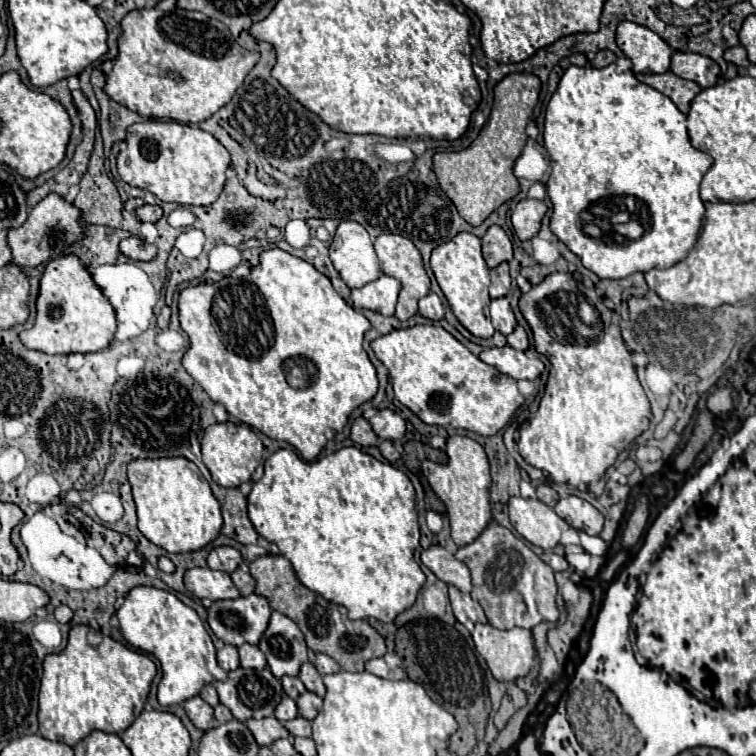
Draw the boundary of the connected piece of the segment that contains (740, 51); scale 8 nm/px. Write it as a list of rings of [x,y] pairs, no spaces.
[[[742,45],[726,49],[724,59],[730,61],[730,63],[734,63],[734,65],[740,65],[740,67],[750,67],[750,61],[748,61],[748,55],[746,55],[746,49],[744,49]]]

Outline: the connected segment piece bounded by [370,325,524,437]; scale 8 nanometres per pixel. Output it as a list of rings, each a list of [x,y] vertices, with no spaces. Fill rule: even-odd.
[[[440,325],[396,329],[372,341],[372,351],[390,373],[396,399],[428,425],[452,425],[478,435],[496,435],[524,403],[512,377],[482,363]]]

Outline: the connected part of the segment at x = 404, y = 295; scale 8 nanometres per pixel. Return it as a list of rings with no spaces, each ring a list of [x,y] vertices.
[[[380,235],[376,241],[374,241],[374,249],[376,249],[376,255],[378,255],[378,261],[380,261],[380,267],[384,271],[384,275],[388,277],[394,277],[402,283],[402,291],[400,291],[400,297],[398,297],[398,305],[396,305],[396,317],[400,321],[406,321],[410,319],[414,313],[418,313],[418,301],[430,291],[430,279],[424,271],[424,265],[422,265],[422,257],[418,253],[418,249],[414,247],[414,243],[402,235]]]

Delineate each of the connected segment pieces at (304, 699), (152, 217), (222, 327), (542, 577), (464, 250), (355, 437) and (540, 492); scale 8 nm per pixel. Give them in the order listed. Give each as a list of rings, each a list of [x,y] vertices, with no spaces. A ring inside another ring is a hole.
[[[304,691],[304,693],[298,697],[296,705],[298,705],[300,717],[306,717],[308,721],[312,721],[312,719],[318,715],[318,711],[322,709],[322,699],[320,699],[316,693]]]
[[[142,205],[136,209],[136,215],[140,221],[150,221],[156,223],[162,217],[162,209],[158,205]]]
[[[268,249],[268,251],[262,251],[260,255],[260,265],[252,269],[250,277],[224,277],[222,281],[216,281],[216,283],[200,283],[196,287],[186,287],[182,293],[180,293],[180,303],[178,303],[178,309],[180,309],[180,325],[182,329],[188,333],[190,337],[190,347],[182,359],[182,365],[184,369],[192,375],[192,379],[208,393],[208,397],[214,401],[214,403],[220,403],[226,407],[226,411],[236,417],[238,421],[258,429],[260,433],[264,433],[266,437],[274,439],[274,441],[286,441],[290,443],[292,447],[296,447],[296,451],[306,459],[306,461],[312,461],[316,459],[316,455],[324,449],[326,441],[330,441],[336,433],[342,431],[342,427],[346,425],[348,421],[348,415],[360,407],[362,403],[370,401],[376,391],[378,391],[378,377],[376,377],[376,369],[374,365],[370,363],[368,359],[368,353],[364,351],[362,347],[362,341],[364,341],[364,333],[372,327],[370,321],[360,313],[360,311],[354,311],[336,291],[334,287],[330,285],[330,279],[326,275],[322,275],[320,271],[316,271],[310,263],[306,263],[304,259],[300,257],[294,257],[286,251],[280,251],[280,249]],[[216,295],[222,295],[222,301],[216,301]]]
[[[492,521],[474,543],[460,547],[456,551],[456,557],[462,563],[466,563],[466,567],[470,569],[472,599],[476,599],[482,605],[488,617],[488,623],[492,627],[496,629],[512,629],[512,627],[532,629],[534,627],[534,617],[528,613],[522,593],[516,591],[516,579],[522,575],[522,571],[534,571],[534,593],[536,593],[534,597],[536,597],[536,607],[542,619],[546,621],[558,619],[554,571],[534,551],[530,551],[522,539],[514,537],[506,527]]]
[[[458,233],[452,241],[440,245],[434,249],[430,267],[434,271],[434,277],[446,295],[446,301],[456,315],[456,319],[474,335],[474,337],[492,337],[494,327],[490,323],[490,297],[488,297],[488,287],[490,287],[490,277],[488,277],[488,267],[482,259],[480,251],[480,239],[472,233]]]
[[[364,417],[354,419],[352,423],[352,431],[350,431],[350,439],[360,445],[360,447],[376,447],[380,443],[380,439],[376,437],[376,433],[372,431],[370,423]]]
[[[540,485],[540,487],[536,487],[536,497],[538,497],[540,501],[544,501],[546,505],[550,505],[550,507],[554,507],[556,501],[558,501],[558,493],[556,493],[550,485]]]

